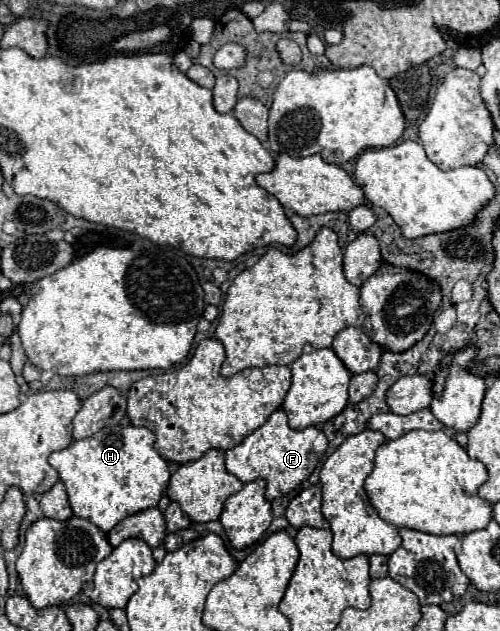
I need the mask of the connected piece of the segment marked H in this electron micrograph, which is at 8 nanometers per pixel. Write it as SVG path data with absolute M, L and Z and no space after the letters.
M138 426L102 428L90 438L74 440L68 448L50 454L50 466L54 466L58 470L60 480L66 486L72 512L78 518L90 520L104 532L110 532L120 520L124 520L130 514L158 506L160 496L166 490L168 480L170 480L168 462L162 460L162 456L154 450L154 434L148 428L138 428Z

